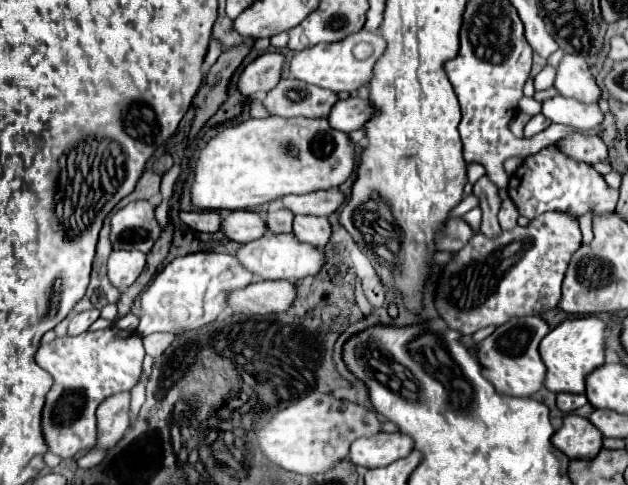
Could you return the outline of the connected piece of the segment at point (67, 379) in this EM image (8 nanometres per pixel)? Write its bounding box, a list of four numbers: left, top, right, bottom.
[35,326,145,458]

